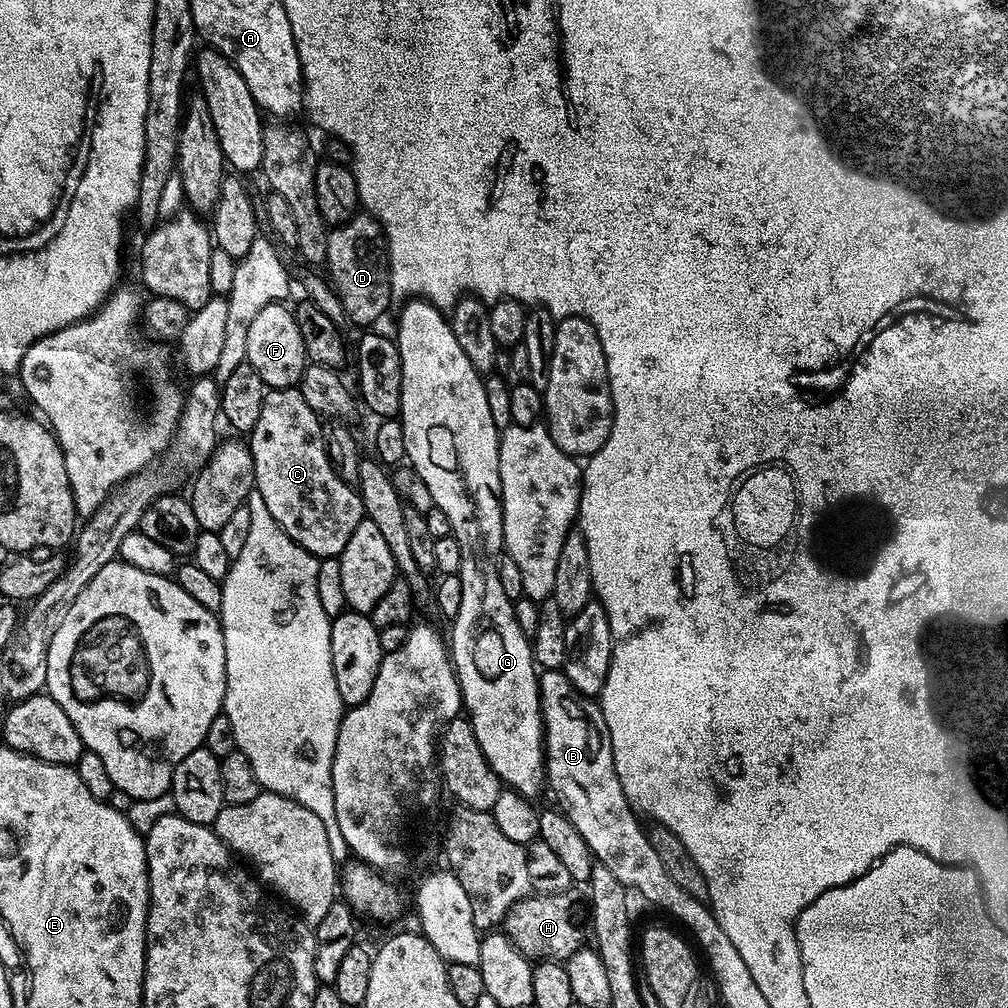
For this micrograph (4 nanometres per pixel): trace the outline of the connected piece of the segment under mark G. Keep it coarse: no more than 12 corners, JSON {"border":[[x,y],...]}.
{"border":[[412,298],[406,460],[462,549],[450,659],[511,791],[546,784],[533,645],[498,578],[502,435],[441,309]]}

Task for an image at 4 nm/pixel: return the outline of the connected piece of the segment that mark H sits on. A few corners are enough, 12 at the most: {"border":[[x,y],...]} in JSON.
{"border":[[571,891],[530,894],[504,935],[533,962],[586,944]]}

